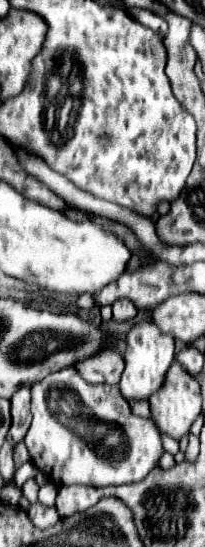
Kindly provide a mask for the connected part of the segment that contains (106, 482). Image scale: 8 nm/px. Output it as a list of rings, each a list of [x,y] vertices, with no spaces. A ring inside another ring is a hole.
[[[65,368],[59,372],[49,374],[47,378],[35,382],[31,386],[31,412],[33,422],[25,436],[25,446],[31,454],[31,462],[57,486],[121,486],[131,482],[141,482],[155,466],[159,456],[163,454],[161,448],[161,434],[151,420],[139,418],[131,412],[129,404],[123,402],[119,386],[93,386],[87,384],[75,368]],[[97,422],[107,422],[105,426],[113,430],[121,430],[121,438],[111,438],[111,430],[97,430]]]

